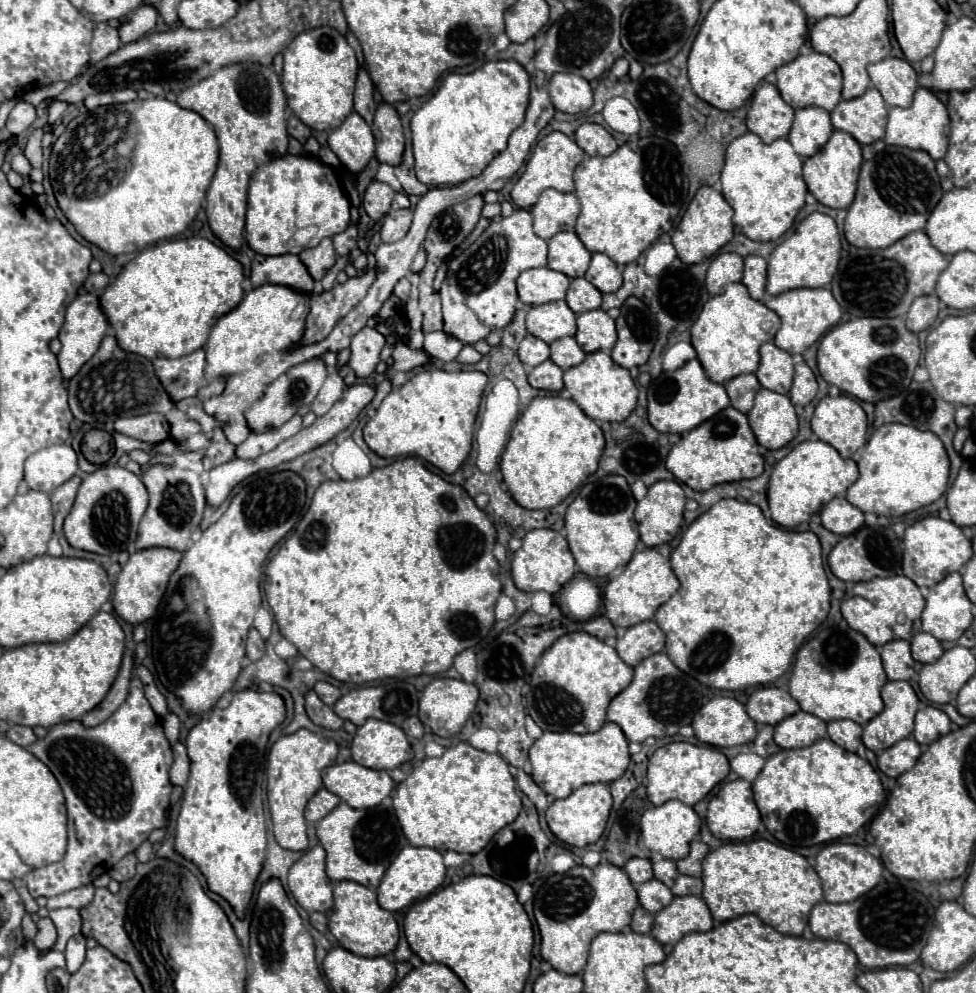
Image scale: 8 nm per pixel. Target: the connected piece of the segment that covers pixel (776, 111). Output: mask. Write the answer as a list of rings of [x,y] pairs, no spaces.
[[[762,85],[756,89],[746,125],[752,133],[756,133],[764,143],[772,143],[780,137],[788,137],[794,121],[794,109],[780,97],[776,85]]]

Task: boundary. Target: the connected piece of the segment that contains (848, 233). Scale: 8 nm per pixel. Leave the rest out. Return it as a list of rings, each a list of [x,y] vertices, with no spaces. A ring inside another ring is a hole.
[[[886,147],[872,161],[862,163],[856,199],[848,207],[844,223],[844,237],[854,247],[890,247],[908,233],[924,229],[940,197],[940,179],[928,153],[908,147]]]

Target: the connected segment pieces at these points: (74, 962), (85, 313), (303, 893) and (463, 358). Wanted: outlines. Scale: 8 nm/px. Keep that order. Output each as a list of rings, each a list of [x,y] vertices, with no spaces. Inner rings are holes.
[[[74,935],[68,941],[64,955],[66,955],[68,973],[78,971],[78,967],[84,963],[84,957],[86,957],[86,939],[84,939],[84,935]]]
[[[78,295],[70,303],[70,307],[66,309],[66,321],[64,321],[64,325],[60,329],[60,337],[58,337],[62,343],[62,349],[58,353],[58,363],[60,363],[64,379],[72,379],[80,371],[80,367],[92,359],[92,355],[98,351],[100,341],[108,329],[110,329],[110,323],[106,321],[98,295]]]
[[[322,845],[308,849],[290,869],[288,887],[296,903],[306,911],[326,913],[332,909],[332,881],[326,877],[326,851]]]
[[[464,345],[464,349],[460,351],[460,355],[456,357],[458,363],[478,363],[482,359],[482,355],[472,347],[472,345]]]

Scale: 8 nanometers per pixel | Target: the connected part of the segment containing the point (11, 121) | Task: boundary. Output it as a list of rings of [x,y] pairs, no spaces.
[[[16,103],[16,107],[10,111],[10,117],[6,121],[6,129],[12,135],[20,135],[24,131],[28,131],[28,127],[36,121],[36,109],[30,103]]]

